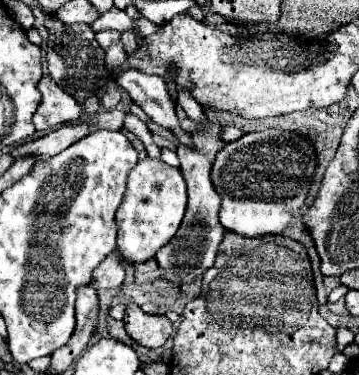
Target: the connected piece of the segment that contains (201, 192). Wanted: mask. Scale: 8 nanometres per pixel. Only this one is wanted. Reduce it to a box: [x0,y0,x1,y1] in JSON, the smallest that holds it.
[154,122,226,286]

